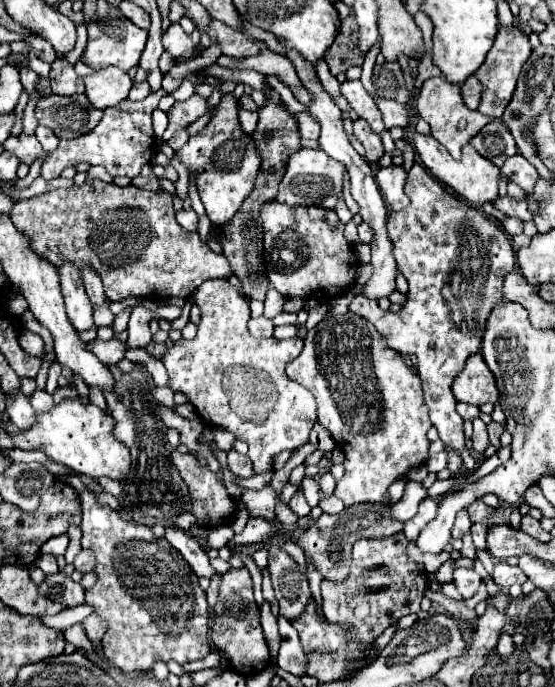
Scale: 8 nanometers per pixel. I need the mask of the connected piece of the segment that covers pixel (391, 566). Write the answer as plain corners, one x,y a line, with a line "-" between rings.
403,533
383,539
361,539
351,551
353,563
349,577
345,577
341,585
335,581
321,581
323,615
327,621
335,621
353,629
353,633
347,633
349,639
371,643
403,615
419,613
419,603
429,579
423,565
407,557
407,545
409,541

